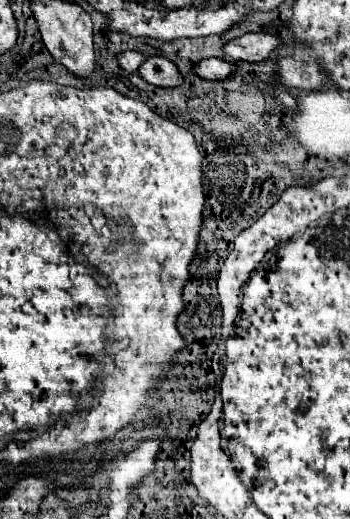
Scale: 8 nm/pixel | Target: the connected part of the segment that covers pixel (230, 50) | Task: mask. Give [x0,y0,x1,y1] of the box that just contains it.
[224,34,282,62]

